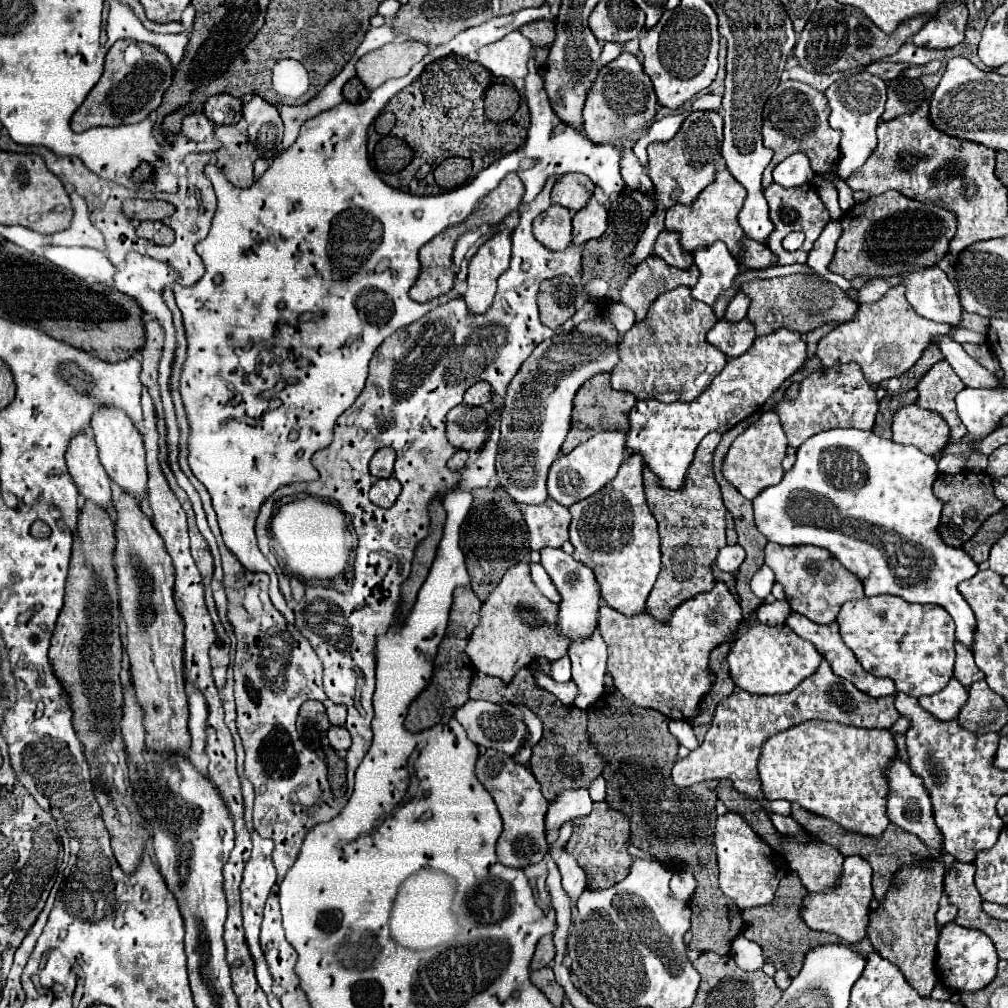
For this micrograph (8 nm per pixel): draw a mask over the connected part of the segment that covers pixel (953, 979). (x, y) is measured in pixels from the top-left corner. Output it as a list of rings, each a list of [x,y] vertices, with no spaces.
[[[956,923],[940,927],[938,945],[936,945],[936,973],[948,989],[956,993],[982,989],[996,977],[996,965],[998,965],[996,949],[992,947],[988,935],[978,933],[976,929],[964,929]]]

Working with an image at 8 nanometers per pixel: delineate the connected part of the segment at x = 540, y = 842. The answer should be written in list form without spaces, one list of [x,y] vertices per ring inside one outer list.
[[[488,749],[484,755],[478,757],[476,777],[496,801],[504,821],[504,831],[496,845],[498,861],[514,869],[524,869],[526,865],[538,863],[550,851],[550,845],[546,841],[546,827],[544,827],[548,801],[542,797],[536,777],[526,767],[514,763],[512,757],[508,757],[506,753],[498,753],[494,749]]]

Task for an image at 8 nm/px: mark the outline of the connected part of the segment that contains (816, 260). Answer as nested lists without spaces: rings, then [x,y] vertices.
[[[830,219],[828,225],[824,227],[822,235],[816,239],[816,243],[814,243],[812,251],[810,251],[810,257],[808,257],[808,261],[806,261],[806,265],[812,267],[820,277],[824,277],[824,279],[840,285],[844,291],[848,291],[852,285],[850,285],[844,277],[834,275],[834,273],[828,273],[828,265],[830,265],[830,261],[832,261],[832,257],[834,257],[836,241],[840,239],[840,235],[842,235],[840,223],[834,221],[834,219]]]

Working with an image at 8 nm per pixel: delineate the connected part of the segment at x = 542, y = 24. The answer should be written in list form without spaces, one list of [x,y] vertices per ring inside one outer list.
[[[534,21],[532,25],[524,25],[520,33],[532,41],[532,47],[550,47],[556,39],[556,27],[552,21]]]

